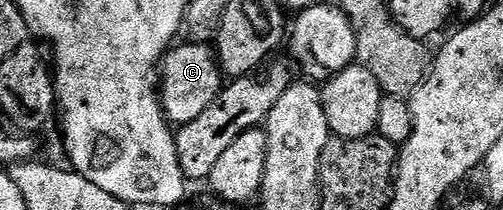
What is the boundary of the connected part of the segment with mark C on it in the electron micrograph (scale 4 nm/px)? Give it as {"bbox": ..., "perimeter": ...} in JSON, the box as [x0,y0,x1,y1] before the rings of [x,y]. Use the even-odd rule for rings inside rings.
{"bbox":[159,41,223,125],"perimeter":[[[185,41],[185,44],[174,46],[166,54],[159,67],[159,98],[161,100],[161,110],[164,111],[166,120],[170,124],[180,125],[190,123],[199,117],[215,101],[215,97],[223,90],[223,72],[219,66],[219,60],[214,48],[208,43],[194,43]]]}

